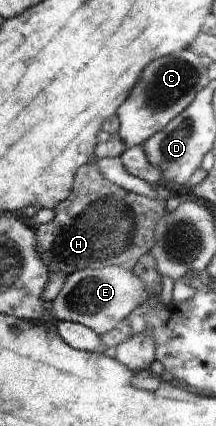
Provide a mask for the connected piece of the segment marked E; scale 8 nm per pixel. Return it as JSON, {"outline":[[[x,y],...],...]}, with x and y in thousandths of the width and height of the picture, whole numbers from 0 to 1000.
{"outline":[[[542,624],[477,631],[398,629],[347,636],[306,657],[282,690],[241,711],[241,742],[250,754],[394,763],[468,789],[514,777],[542,758],[569,756],[634,721],[676,711],[690,692],[690,674],[611,631]]]}

